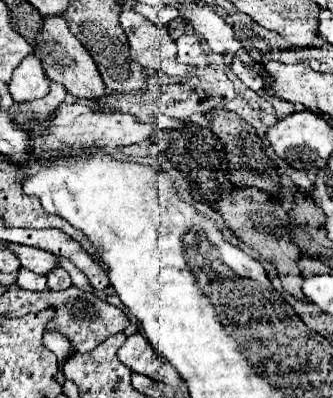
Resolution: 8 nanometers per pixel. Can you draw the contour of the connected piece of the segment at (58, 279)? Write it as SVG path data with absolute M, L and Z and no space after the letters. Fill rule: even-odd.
M56 269L56 271L48 273L46 277L48 277L48 287L50 287L52 291L68 289L68 287L72 285L72 281L70 281L70 275L68 275L64 269Z

